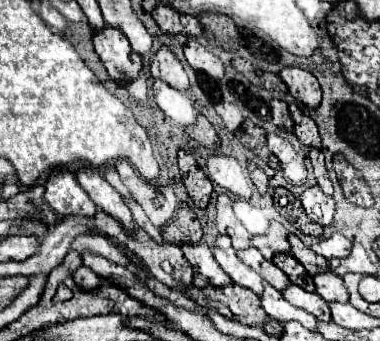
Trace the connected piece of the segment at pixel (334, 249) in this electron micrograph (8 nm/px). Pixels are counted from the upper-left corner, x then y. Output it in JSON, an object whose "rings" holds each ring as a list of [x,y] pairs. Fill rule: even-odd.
{"rings":[[[331,234],[329,238],[323,238],[321,242],[313,244],[311,250],[323,258],[345,258],[351,250],[351,240],[341,234]]]}

